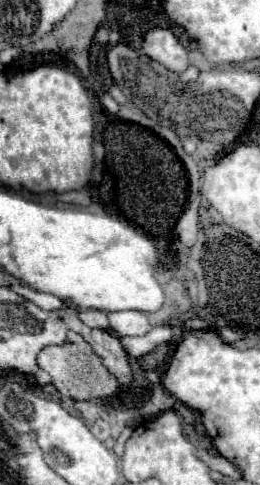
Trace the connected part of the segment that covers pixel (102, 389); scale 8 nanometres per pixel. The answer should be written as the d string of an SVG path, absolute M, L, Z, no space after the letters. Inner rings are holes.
M69 333L69 337L65 339L65 345L49 345L49 347L41 349L41 353L37 353L37 363L43 371L47 371L51 375L53 387L61 395L71 397L75 401L85 401L91 397L109 397L119 387L113 373L109 373L109 369L105 369L101 357L97 357L97 353L93 353L91 345L77 333Z

